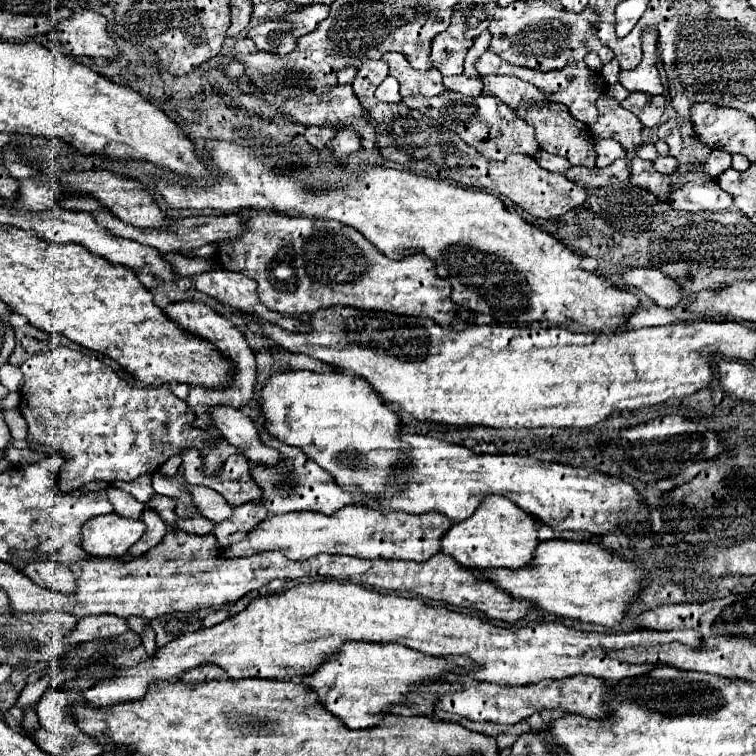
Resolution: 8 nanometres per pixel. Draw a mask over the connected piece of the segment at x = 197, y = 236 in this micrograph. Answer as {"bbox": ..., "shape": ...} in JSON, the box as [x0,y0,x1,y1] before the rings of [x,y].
{"bbox":[59,196,243,252],"shape":[[[71,196],[71,198],[63,198],[59,202],[59,206],[63,208],[69,208],[69,210],[85,210],[89,214],[93,214],[95,222],[99,226],[103,226],[105,230],[109,230],[113,236],[119,236],[119,238],[129,238],[129,240],[137,240],[141,244],[149,244],[153,248],[157,248],[159,252],[177,252],[177,250],[193,250],[193,248],[199,248],[203,244],[211,244],[211,242],[219,242],[219,240],[225,240],[225,238],[235,238],[243,232],[241,228],[241,218],[237,218],[237,214],[221,214],[221,216],[215,216],[215,214],[209,214],[209,216],[189,216],[189,218],[179,218],[175,220],[171,226],[167,228],[135,228],[135,226],[129,226],[125,222],[121,222],[117,216],[109,214],[109,210],[103,210],[103,206],[99,202],[93,202],[91,198],[85,198],[85,196]]]}

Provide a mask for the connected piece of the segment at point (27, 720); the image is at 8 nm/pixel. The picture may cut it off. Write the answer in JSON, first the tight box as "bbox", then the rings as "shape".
{"bbox":[23,708,37,736],"shape":[[[29,708],[25,712],[25,718],[23,718],[23,730],[27,736],[33,734],[33,730],[37,730],[37,712],[33,708]]]}

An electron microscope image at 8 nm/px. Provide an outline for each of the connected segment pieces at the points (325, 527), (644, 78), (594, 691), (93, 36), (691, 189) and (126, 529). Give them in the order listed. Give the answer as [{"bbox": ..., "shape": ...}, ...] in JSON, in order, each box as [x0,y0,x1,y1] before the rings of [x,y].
[{"bbox":[221,506,451,562],"shape":[[[345,506],[345,510],[339,510],[333,514],[333,518],[325,518],[323,514],[281,514],[281,516],[269,516],[261,522],[261,526],[253,528],[241,542],[235,542],[221,550],[221,560],[235,560],[235,558],[247,558],[261,550],[277,550],[289,560],[307,560],[317,554],[345,554],[345,556],[357,556],[357,558],[385,558],[385,560],[413,560],[413,562],[425,562],[433,554],[439,552],[439,536],[447,526],[451,526],[447,518],[441,518],[441,514],[377,514],[377,510],[369,510],[367,506]]]},{"bbox":[619,28,663,94],"shape":[[[655,28],[643,30],[643,34],[641,34],[643,60],[641,60],[641,64],[633,70],[621,70],[619,72],[619,82],[629,92],[663,94],[661,78],[659,78],[659,72],[657,72],[657,56],[655,56],[657,38],[659,38],[659,32]]]},{"bbox":[437,676,607,724],"shape":[[[573,676],[563,680],[543,680],[527,686],[497,686],[489,682],[465,680],[465,684],[455,684],[445,692],[437,706],[447,712],[455,712],[473,722],[497,722],[497,724],[517,724],[543,708],[563,708],[569,714],[581,714],[585,718],[605,718],[607,706],[603,694],[607,686],[593,676]]]},{"bbox":[55,10,117,58],"shape":[[[75,10],[55,28],[61,48],[71,56],[99,56],[113,58],[117,54],[115,42],[107,34],[107,20],[93,10]]]},{"bbox":[671,174,733,212],"shape":[[[699,174],[693,182],[673,190],[671,206],[687,212],[721,212],[733,206],[733,198],[717,186],[715,178]]]},{"bbox":[81,514,145,558],"shape":[[[117,514],[95,516],[83,524],[81,546],[91,556],[121,558],[143,536],[145,524]]]}]

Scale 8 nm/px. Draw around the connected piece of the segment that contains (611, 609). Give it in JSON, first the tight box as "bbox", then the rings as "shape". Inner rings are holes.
{"bbox":[471,538,645,628],"shape":[[[561,538],[539,542],[531,562],[525,568],[519,570],[491,568],[471,572],[479,578],[489,580],[509,596],[535,604],[535,608],[543,612],[561,618],[593,622],[605,628],[613,628],[621,622],[625,606],[629,606],[629,602],[633,602],[633,594],[637,594],[637,582],[645,578],[641,568],[617,556],[611,556],[609,550],[597,544]]]}

